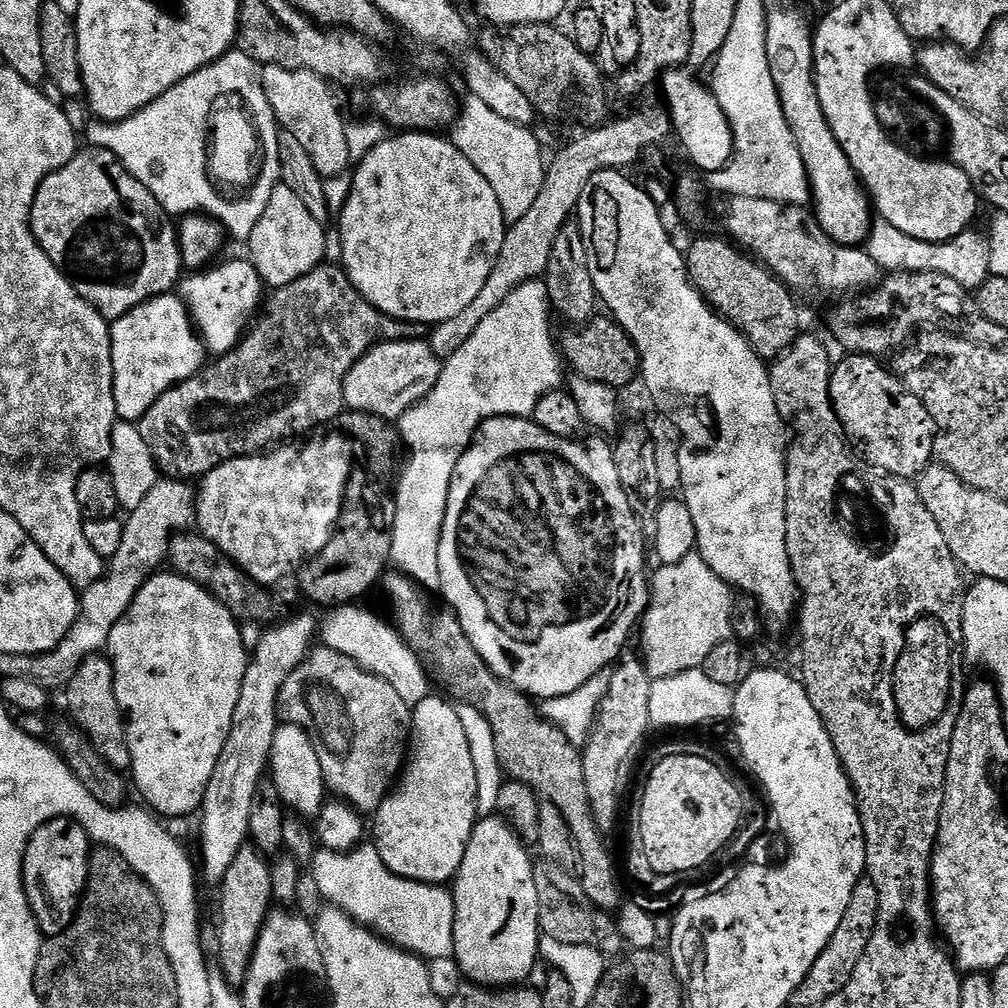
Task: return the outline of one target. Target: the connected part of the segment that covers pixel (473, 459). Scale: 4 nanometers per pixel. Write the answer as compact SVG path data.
M496 416L493 420L485 420L477 428L476 435L472 437L471 444L454 470L448 487L446 518L440 531L438 588L439 591L444 591L444 596L448 599L447 607L455 612L462 630L466 630L466 638L470 638L474 650L478 650L492 673L529 697L540 696L541 701L578 690L582 682L594 678L594 674L605 671L613 662L619 661L625 651L624 642L632 627L641 623L650 599L650 576L649 573L644 573L646 537L634 510L630 510L622 482L618 482L618 466L614 466L612 457L613 445L609 441L607 444L604 440L584 439L554 438L554 434L546 434L546 430L542 430L528 418Z

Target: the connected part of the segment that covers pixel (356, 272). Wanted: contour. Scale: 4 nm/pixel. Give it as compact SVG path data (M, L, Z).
M405 131L403 134L389 135L381 144L374 146L374 150L366 153L355 168L351 173L352 189L338 217L340 256L344 259L342 267L347 272L350 282L360 291L362 298L366 298L368 304L373 304L382 315L392 316L395 320L435 326L450 318L458 318L458 314L462 314L462 310L466 310L466 306L470 306L470 302L474 302L474 298L478 298L482 286L486 286L486 278L490 278L492 267L495 266L498 254L502 250L506 221L502 214L502 206L498 206L498 198L495 196L490 182L486 182L486 178L482 178L482 174L478 174L476 167L457 150L451 139L440 134L426 132Z

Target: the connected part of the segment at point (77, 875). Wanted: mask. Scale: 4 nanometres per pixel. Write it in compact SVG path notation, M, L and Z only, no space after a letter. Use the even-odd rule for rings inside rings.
M67 815L32 829L30 842L24 846L24 899L30 902L41 937L62 934L76 916L88 881L88 860L93 847L86 830Z

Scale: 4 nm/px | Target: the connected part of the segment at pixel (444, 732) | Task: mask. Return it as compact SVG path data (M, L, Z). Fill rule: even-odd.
M429 694L412 708L412 731L410 747L406 752L406 763L392 791L374 813L374 843L382 862L394 874L423 884L444 886L455 877L462 866L466 846L478 823L478 777L474 774L474 761L470 755L470 746L466 742L466 734L462 731L462 721L456 713L457 705L449 702L443 695L440 696Z

